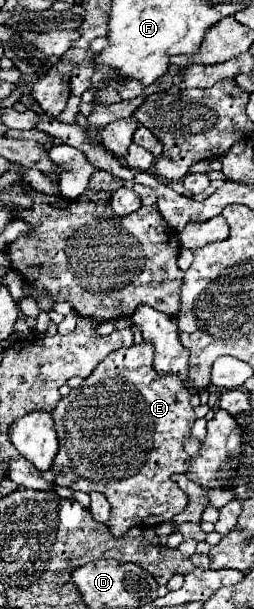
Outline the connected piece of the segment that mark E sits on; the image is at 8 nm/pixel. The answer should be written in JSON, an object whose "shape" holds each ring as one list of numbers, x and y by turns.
{"shape":[[148,342,110,352,78,388,72,388,70,394,58,402,52,412,60,440,60,450,50,468,54,484,80,492,104,494,112,506,106,524,114,536,122,536,132,526,156,528,178,516,188,504,188,496,172,476,188,470,190,456,184,450,184,442,190,436,196,414,184,382,176,374,158,374,152,366,152,354,154,348]]}

